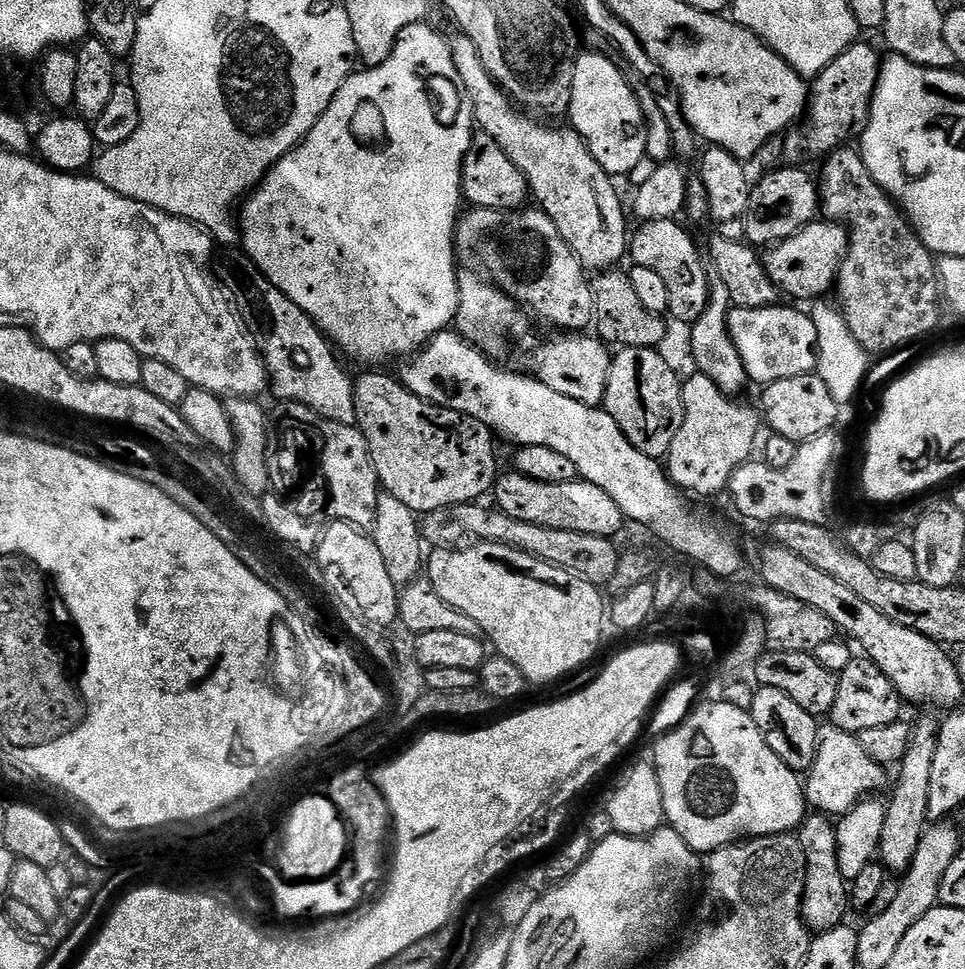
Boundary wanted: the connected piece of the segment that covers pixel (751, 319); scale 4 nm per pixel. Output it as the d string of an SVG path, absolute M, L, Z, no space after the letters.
M736 306L728 314L728 334L744 363L747 379L759 386L809 375L816 367L816 327L811 315L796 308L780 307Z

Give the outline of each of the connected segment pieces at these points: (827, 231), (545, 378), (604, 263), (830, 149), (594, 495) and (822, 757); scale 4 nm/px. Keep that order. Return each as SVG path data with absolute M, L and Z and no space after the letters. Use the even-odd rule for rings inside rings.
M813 222L807 224L798 234L786 238L781 244L771 245L765 252L768 253L762 256L762 265L765 277L773 288L779 290L783 295L785 292L786 295L793 296L796 300L813 299L812 301L815 301L817 298L820 298L815 298L815 296L822 295L827 288L831 289L839 277L840 264L844 260L844 255L848 253L848 233L839 224Z
M592 334L559 336L561 337L550 340L533 350L528 360L529 373L568 399L574 399L590 408L603 405L610 363L610 352L604 341Z
M461 63L458 76L470 101L471 115L472 112L476 115L475 127L479 131L481 128L484 131L481 133L494 141L506 158L518 166L528 180L531 199L540 203L545 212L541 213L552 225L558 240L560 236L561 242L568 247L565 249L579 260L581 268L593 268L596 274L615 269L619 265L616 263L625 259L629 251L630 232L624 229L624 212L612 185L615 183L604 167L592 157L584 139L576 131L547 128L544 125L547 123L517 110L481 64L471 63Z
M857 42L840 55L834 63L826 66L820 75L811 81L810 91L806 96L806 120L808 116L808 140L788 140L784 152L788 156L804 156L808 151L831 154L843 149L844 144L857 131L858 125L867 117L868 106L872 102L872 91L876 89L876 76L880 73L882 56L879 56L868 44Z
M515 470L509 472L509 476L497 475L494 481L494 504L499 511L518 522L605 538L612 538L620 527L625 527L624 515L618 506L614 506L614 500L590 482L579 478L570 482L534 482Z
M828 730L825 736L823 733L819 737L812 763L803 777L802 795L809 809L829 818L839 818L883 786L884 772L881 765L865 754L853 733Z

